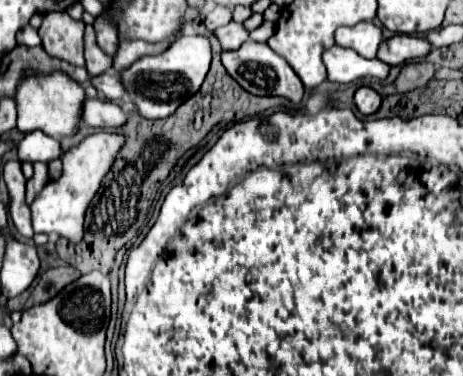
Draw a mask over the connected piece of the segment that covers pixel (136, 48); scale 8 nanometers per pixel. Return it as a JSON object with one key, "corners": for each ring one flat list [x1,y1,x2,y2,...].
{"corners":[[122,40,120,42,120,48,118,48,118,54,114,56,114,70,120,72,124,70,128,64,132,64,134,60,146,56,146,54,158,54,162,52,164,48,168,48,170,42,160,42,160,44,150,44,150,42,144,42,144,40]]}

